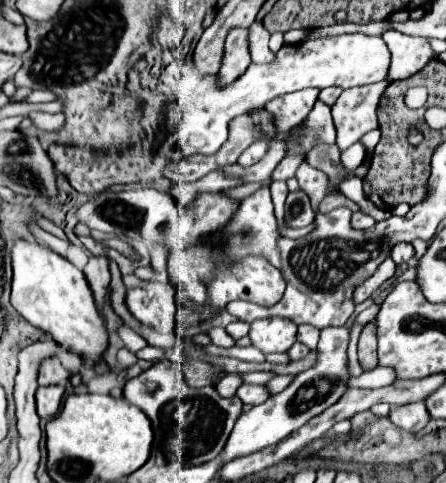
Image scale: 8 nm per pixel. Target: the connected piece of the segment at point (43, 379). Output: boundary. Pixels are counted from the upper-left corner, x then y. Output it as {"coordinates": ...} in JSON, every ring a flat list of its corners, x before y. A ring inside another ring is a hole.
{"coordinates":[[51,356,49,360,41,362,37,382,39,386,53,386,53,384,65,384,69,380,69,372,63,368,61,360,57,356]]}

